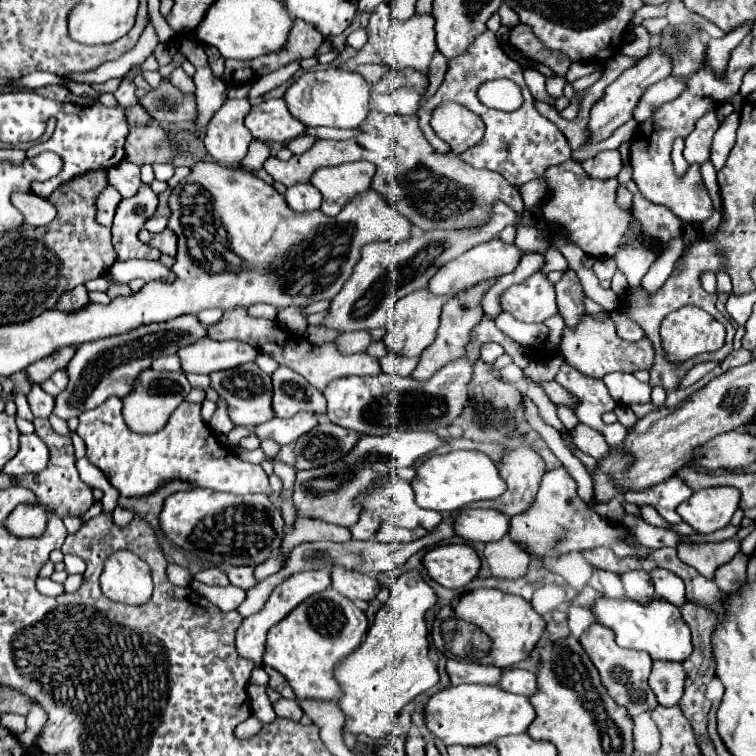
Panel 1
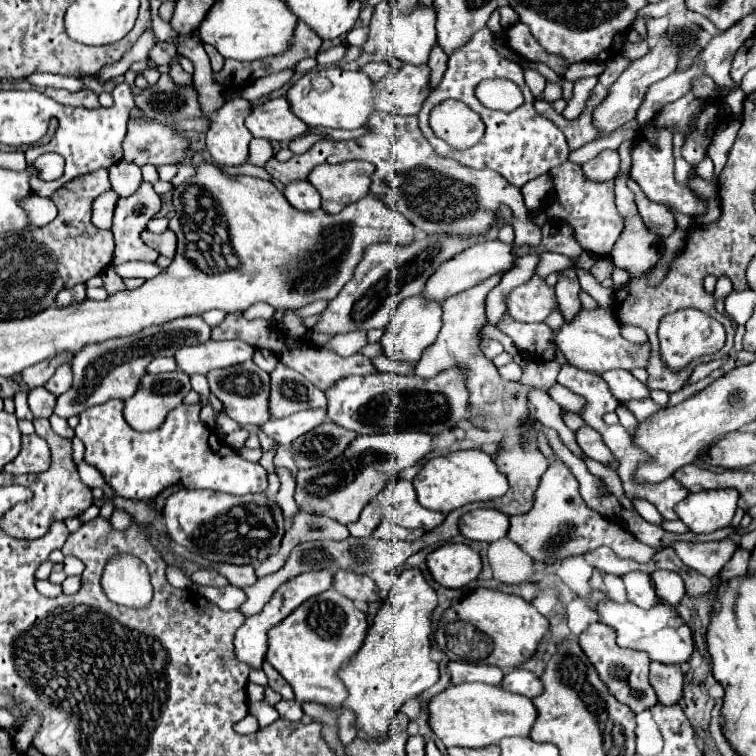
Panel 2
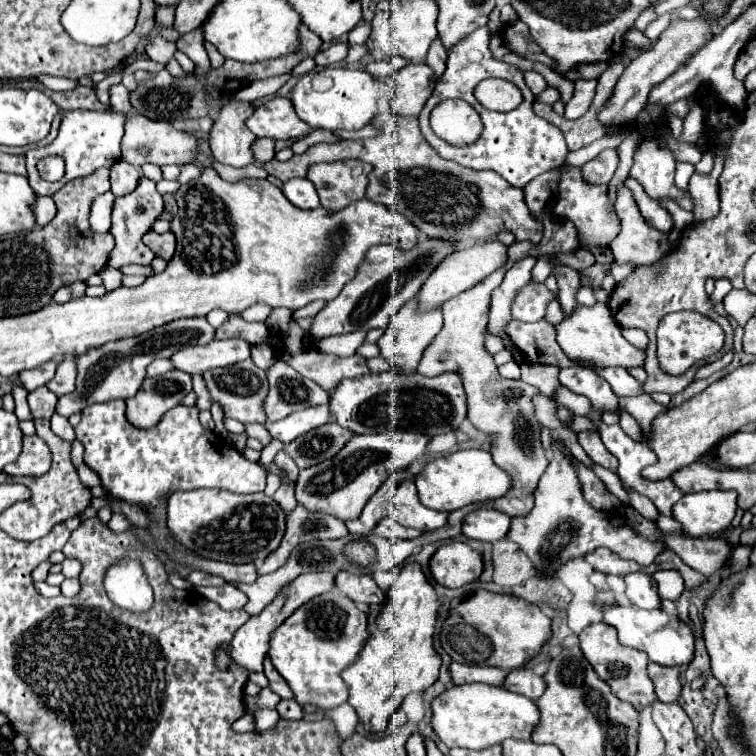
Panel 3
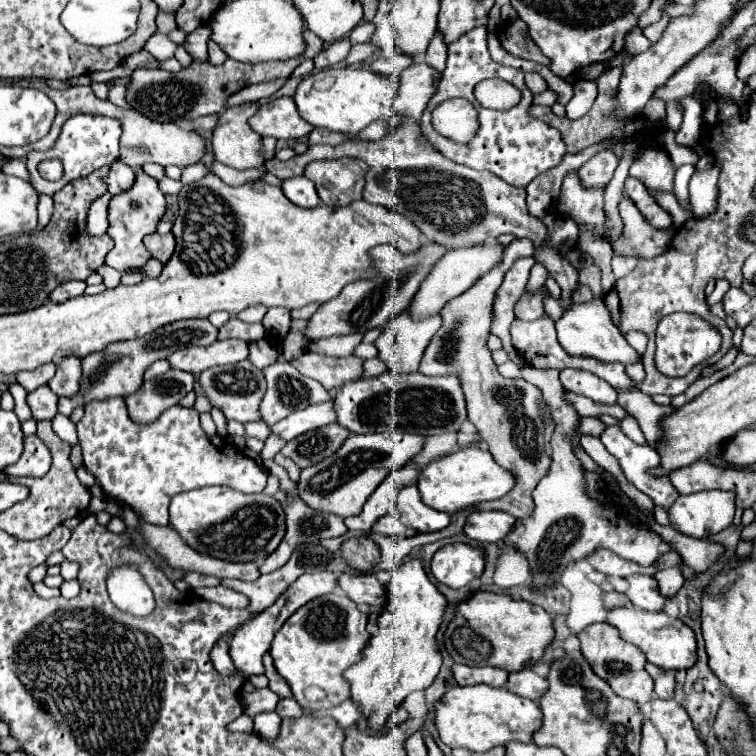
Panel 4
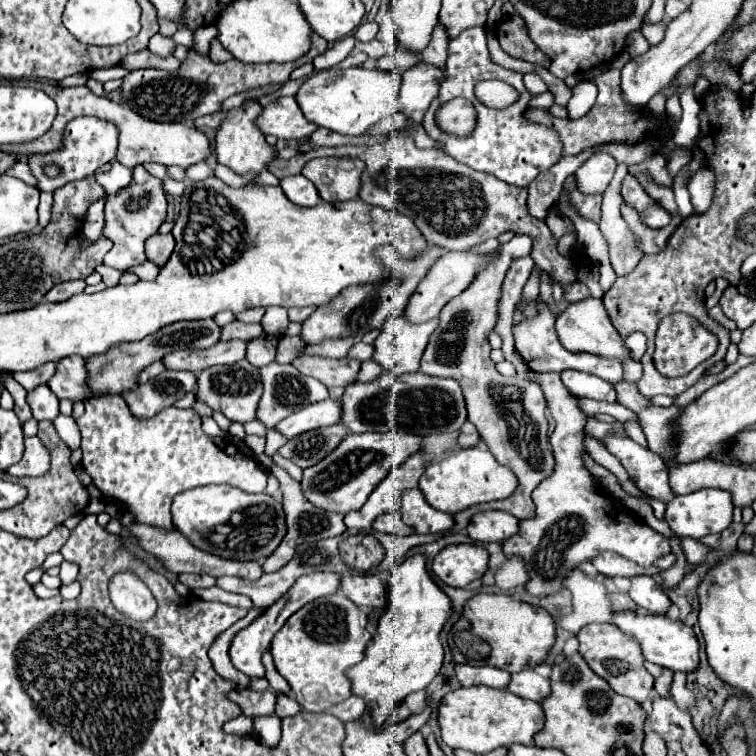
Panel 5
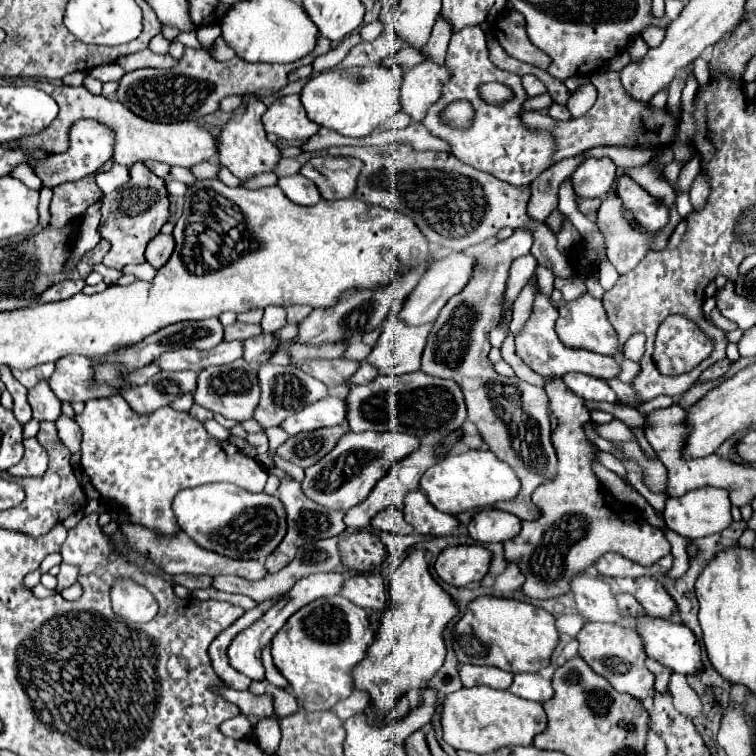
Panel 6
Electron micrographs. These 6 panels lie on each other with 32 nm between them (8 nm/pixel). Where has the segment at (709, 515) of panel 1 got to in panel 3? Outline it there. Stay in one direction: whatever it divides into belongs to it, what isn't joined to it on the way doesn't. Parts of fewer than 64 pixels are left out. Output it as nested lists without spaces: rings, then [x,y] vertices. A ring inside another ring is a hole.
[[[708,490],[686,494],[672,508],[674,520],[678,520],[694,538],[726,530],[736,514],[738,494],[732,490]]]

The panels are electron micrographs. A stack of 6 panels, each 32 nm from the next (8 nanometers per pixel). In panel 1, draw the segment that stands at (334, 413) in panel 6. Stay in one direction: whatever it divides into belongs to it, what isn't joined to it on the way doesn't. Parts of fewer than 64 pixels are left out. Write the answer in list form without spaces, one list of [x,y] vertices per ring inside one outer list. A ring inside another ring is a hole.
[[[300,412],[292,418],[272,418],[264,424],[258,424],[254,428],[254,434],[264,440],[264,438],[272,438],[278,444],[290,444],[296,442],[302,434],[310,432],[314,426],[318,424],[318,416],[316,414],[308,414],[308,412]]]

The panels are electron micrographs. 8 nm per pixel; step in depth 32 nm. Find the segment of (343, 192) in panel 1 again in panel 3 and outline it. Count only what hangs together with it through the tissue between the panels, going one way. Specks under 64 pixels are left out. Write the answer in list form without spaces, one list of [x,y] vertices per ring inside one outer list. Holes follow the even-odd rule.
[[[340,160],[332,164],[314,164],[306,178],[316,186],[322,206],[330,212],[338,212],[366,196],[370,172],[372,166],[368,162]]]

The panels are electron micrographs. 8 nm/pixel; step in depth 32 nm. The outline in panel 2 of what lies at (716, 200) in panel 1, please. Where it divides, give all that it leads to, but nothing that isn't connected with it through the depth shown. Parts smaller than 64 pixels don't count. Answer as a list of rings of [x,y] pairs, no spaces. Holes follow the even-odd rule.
[[[704,158],[704,160],[696,166],[696,172],[698,172],[698,176],[702,176],[704,180],[712,182],[712,180],[714,180],[714,166],[712,166],[712,160],[710,160],[710,158]]]

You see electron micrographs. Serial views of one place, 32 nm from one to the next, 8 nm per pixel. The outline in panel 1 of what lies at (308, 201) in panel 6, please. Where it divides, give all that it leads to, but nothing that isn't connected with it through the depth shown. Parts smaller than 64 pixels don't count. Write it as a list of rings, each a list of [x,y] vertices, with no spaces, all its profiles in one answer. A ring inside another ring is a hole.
[[[294,184],[284,194],[286,202],[294,212],[306,212],[306,210],[318,210],[322,196],[312,184]]]

